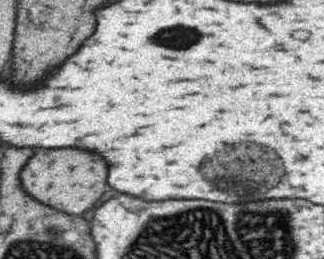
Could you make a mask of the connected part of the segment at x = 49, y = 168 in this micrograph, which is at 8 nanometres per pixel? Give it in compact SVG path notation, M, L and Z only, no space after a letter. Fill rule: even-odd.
M42 149L30 157L20 175L24 192L36 201L72 215L81 215L92 209L106 191L106 163L102 157L78 149ZM82 185L82 187L74 187Z

